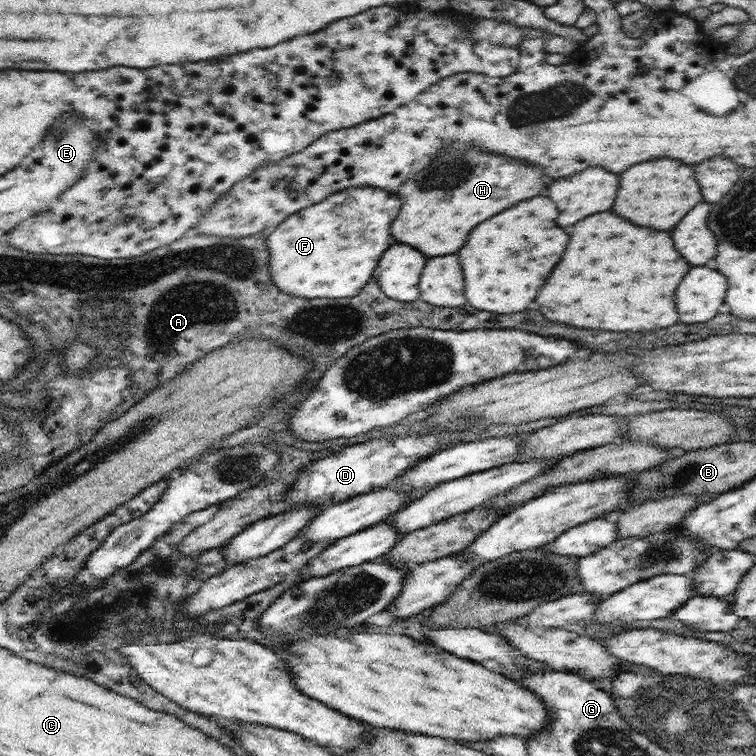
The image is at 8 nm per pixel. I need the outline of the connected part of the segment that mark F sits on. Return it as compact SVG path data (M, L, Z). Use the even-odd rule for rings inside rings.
M351 188L329 196L316 206L300 209L267 232L270 278L280 292L302 298L350 298L368 284L382 252L390 246L390 224L398 216L401 204L396 196L390 196L383 188Z

